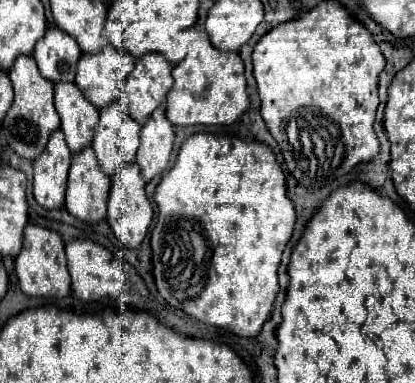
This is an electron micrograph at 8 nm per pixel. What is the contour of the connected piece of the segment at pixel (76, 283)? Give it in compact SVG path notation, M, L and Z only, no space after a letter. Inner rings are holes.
M75 239L65 247L67 253L67 267L71 273L71 281L73 281L73 293L81 299L81 301L99 301L101 299L115 300L123 292L125 287L125 274L123 272L121 263L113 259L113 255L93 243L93 241L85 241L85 239Z

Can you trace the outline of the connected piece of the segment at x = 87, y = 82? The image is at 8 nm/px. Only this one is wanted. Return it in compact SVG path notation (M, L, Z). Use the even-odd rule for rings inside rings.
M113 45L103 47L99 53L85 53L77 63L75 85L97 109L103 109L123 93L125 79L133 71L135 59Z

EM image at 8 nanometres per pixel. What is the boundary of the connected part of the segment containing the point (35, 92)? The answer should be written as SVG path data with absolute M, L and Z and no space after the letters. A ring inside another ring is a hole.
M21 55L13 63L13 67L9 71L9 79L15 89L15 101L3 119L3 131L7 135L9 147L21 159L35 161L39 157L39 153L45 151L49 135L59 129L59 115L53 105L53 83L49 83L47 79L41 77L35 59L29 55Z

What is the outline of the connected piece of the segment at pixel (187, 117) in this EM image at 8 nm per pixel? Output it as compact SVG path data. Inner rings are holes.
M197 27L181 31L177 35L177 43L179 43L179 51L183 55L181 57L183 61L173 67L175 85L173 85L173 89L169 91L169 97L167 97L167 111L165 111L167 119L173 125L179 125L179 127L189 127L189 125L233 125L233 123L237 123L241 119L241 115L249 109L249 95L247 95L247 85L245 85L245 75L243 75L243 61L241 61L239 53L215 49L211 45L207 33L203 29L197 29Z

